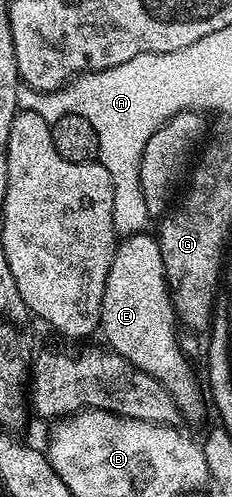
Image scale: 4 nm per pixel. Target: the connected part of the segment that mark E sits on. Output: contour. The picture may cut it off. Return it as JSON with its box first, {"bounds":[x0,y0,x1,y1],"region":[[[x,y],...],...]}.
{"bounds":[100,232,204,421],"region":[[[153,232],[137,233],[131,237],[123,237],[117,242],[115,257],[108,270],[107,282],[104,283],[100,333],[106,336],[105,344],[111,350],[123,356],[140,371],[150,373],[167,389],[186,421],[201,419],[204,389],[203,386],[202,389],[198,386],[198,377],[190,366],[193,365],[191,358],[181,349],[180,325],[176,320],[174,303],[170,300],[170,287],[166,284],[164,257],[160,255],[160,245]]]}

